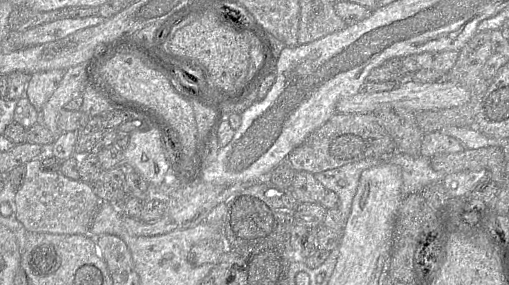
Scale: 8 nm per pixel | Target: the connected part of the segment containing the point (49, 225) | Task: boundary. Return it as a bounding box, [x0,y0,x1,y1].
[16,157,101,234]

